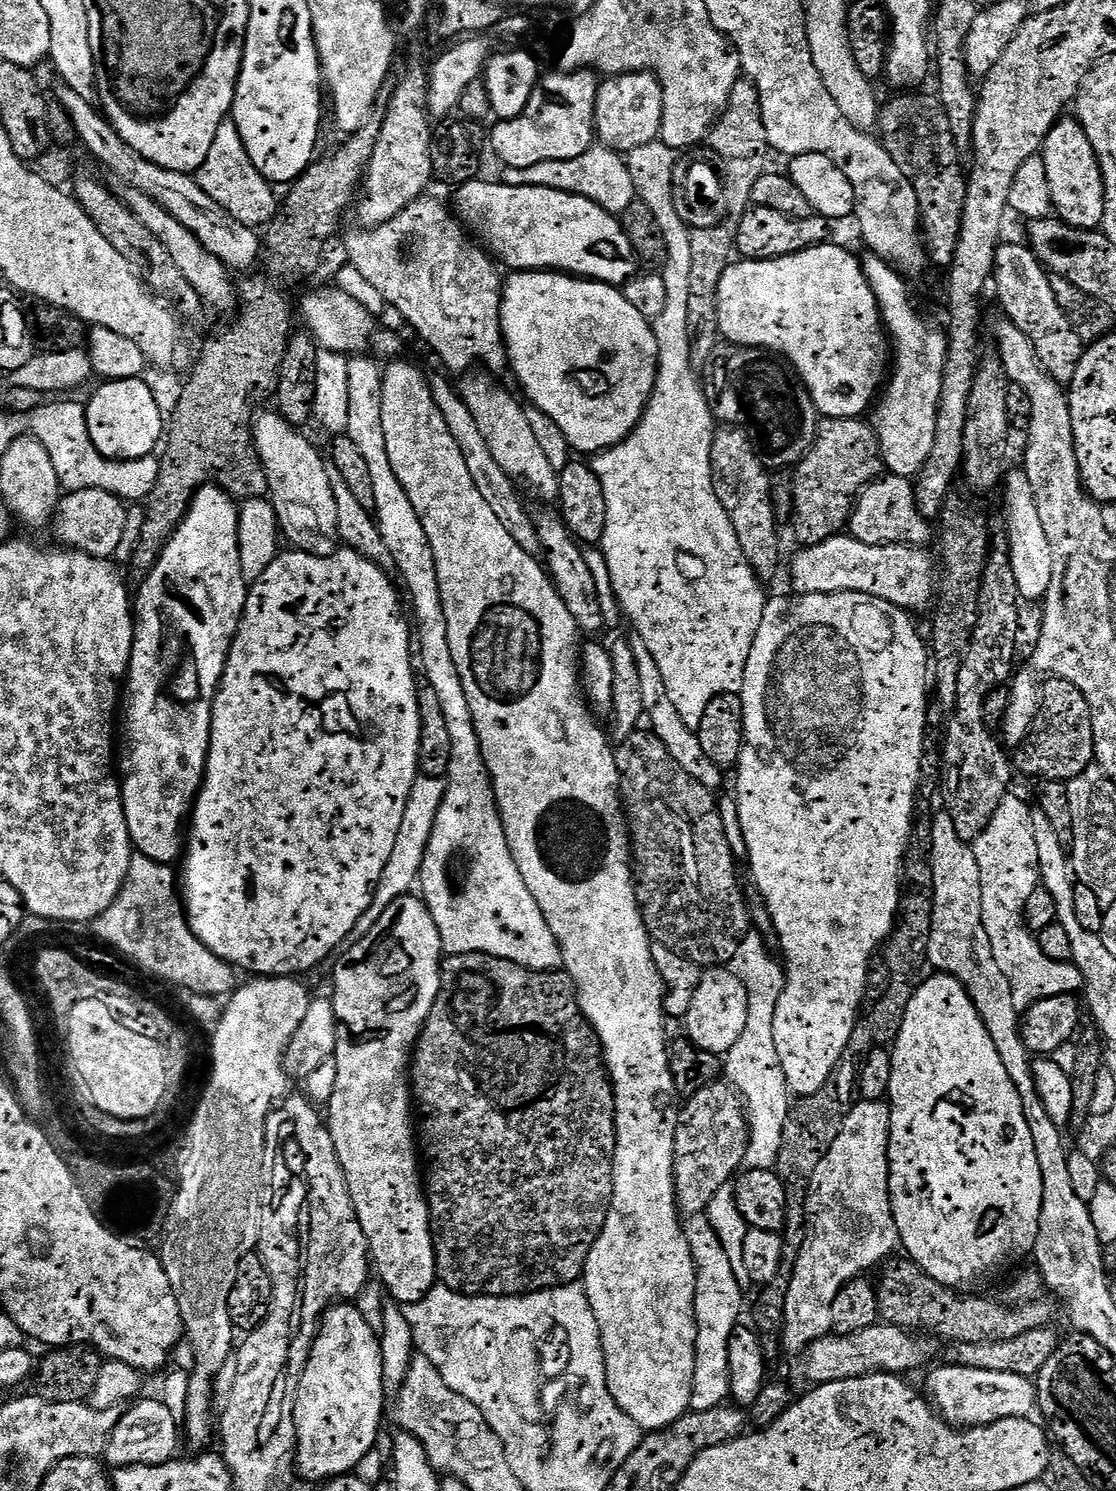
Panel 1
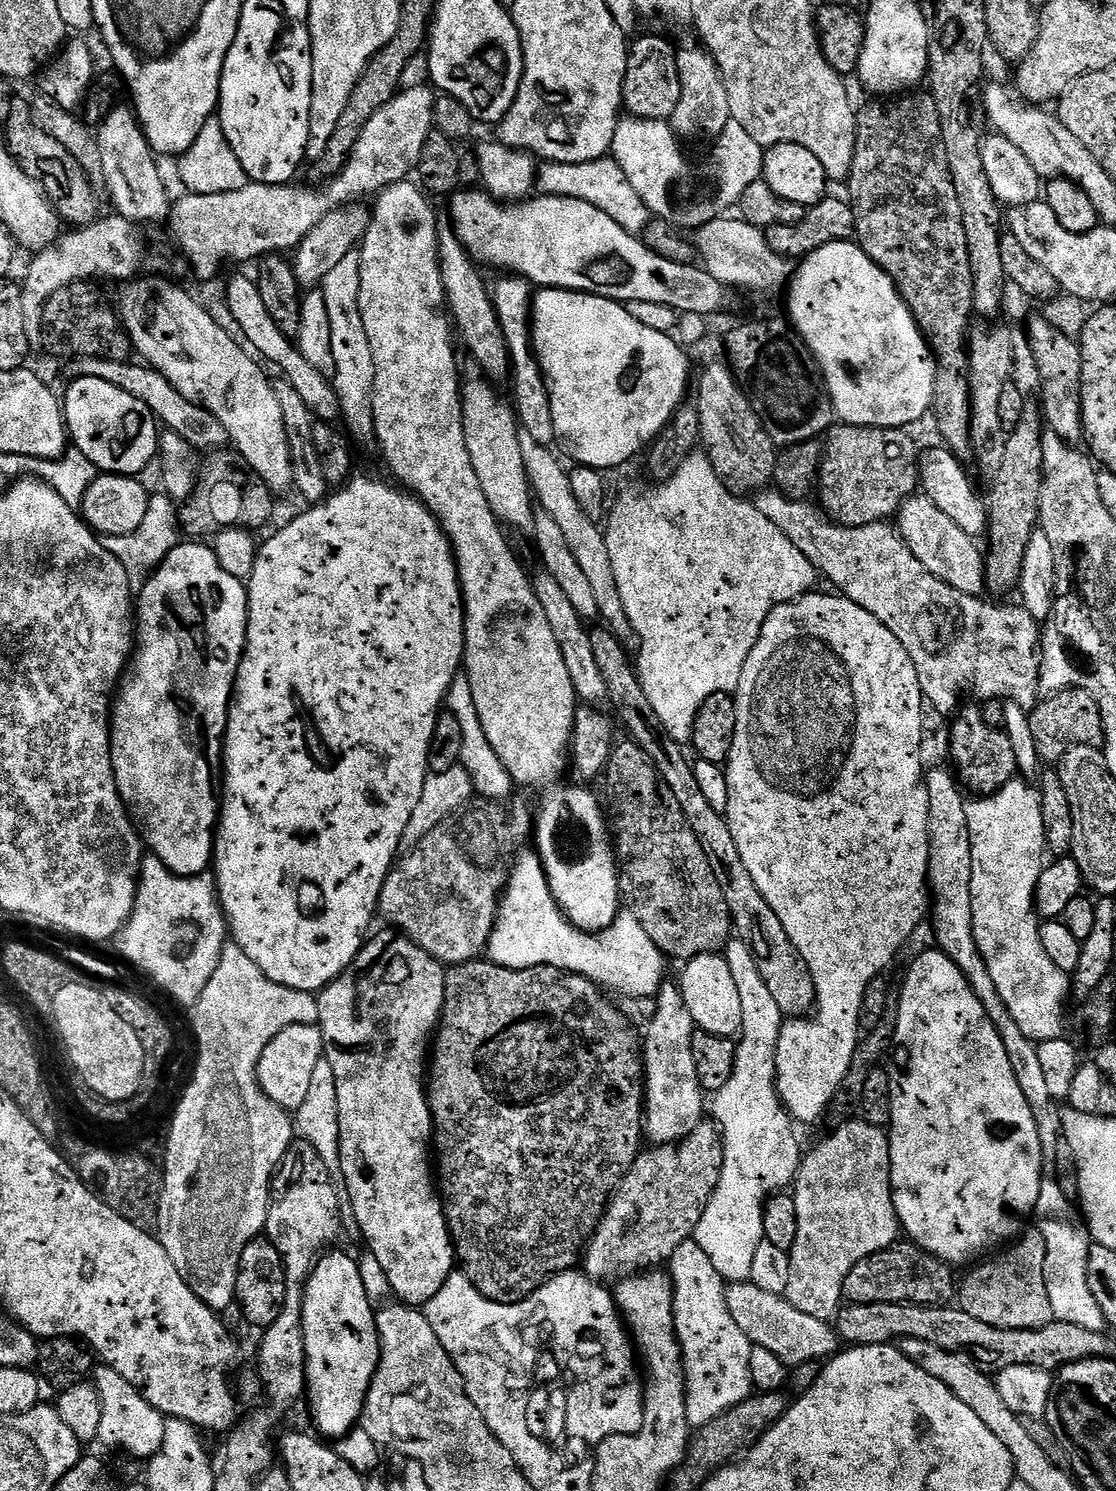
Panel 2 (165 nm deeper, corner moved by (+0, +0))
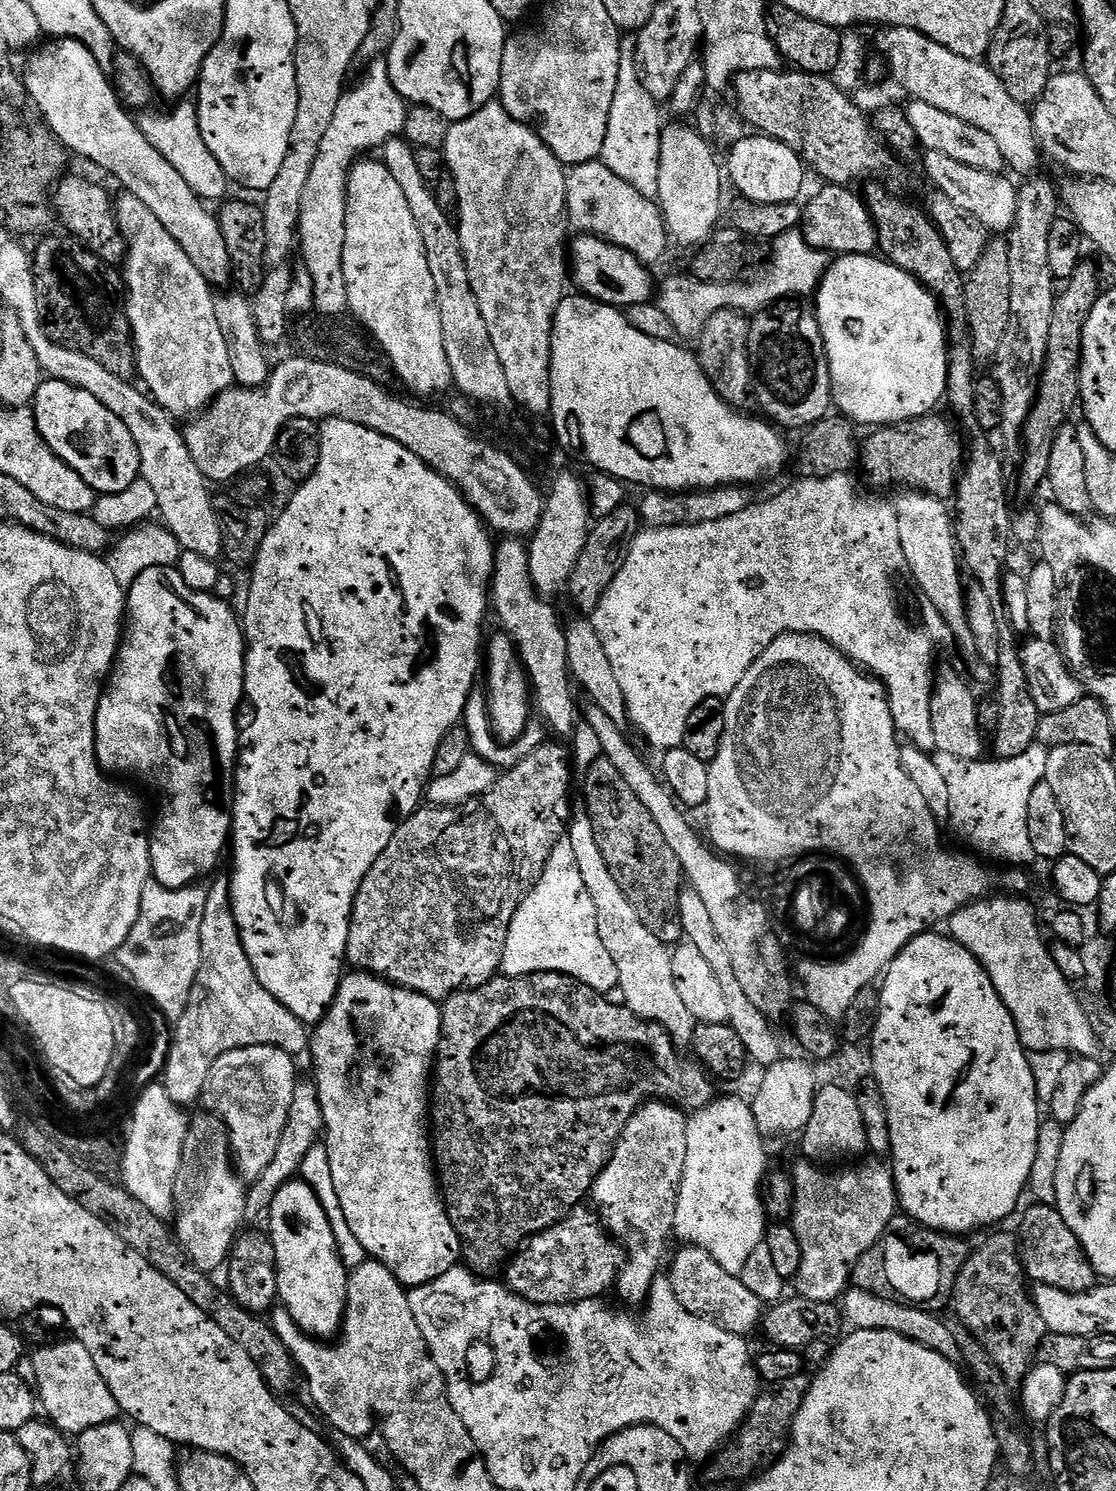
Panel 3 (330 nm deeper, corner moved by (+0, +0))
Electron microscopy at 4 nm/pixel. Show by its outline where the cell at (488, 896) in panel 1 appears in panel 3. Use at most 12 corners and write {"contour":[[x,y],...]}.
{"contour":[[572,840],[554,846],[505,936],[508,976],[566,973],[620,968]]}

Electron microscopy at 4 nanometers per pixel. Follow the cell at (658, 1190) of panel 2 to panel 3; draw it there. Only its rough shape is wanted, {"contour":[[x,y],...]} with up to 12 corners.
{"contour":[[581,1206],[532,1237],[506,1284],[532,1304],[603,1297],[617,1283]]}

